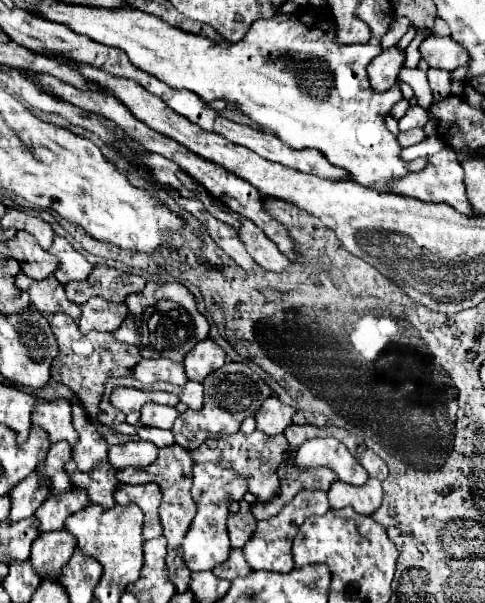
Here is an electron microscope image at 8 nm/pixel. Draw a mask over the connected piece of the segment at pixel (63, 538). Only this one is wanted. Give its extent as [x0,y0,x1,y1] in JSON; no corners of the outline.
[30,528,76,578]

